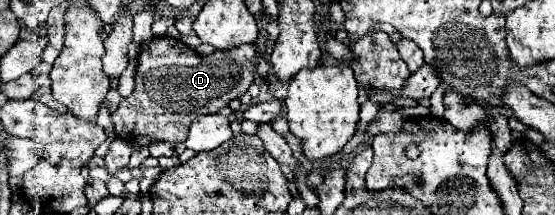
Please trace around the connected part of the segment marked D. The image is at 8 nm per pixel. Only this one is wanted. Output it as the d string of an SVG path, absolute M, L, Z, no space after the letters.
M154 36L140 46L134 92L114 112L114 132L128 144L150 146L152 142L184 142L190 120L200 114L216 114L234 98L240 98L254 82L256 44L216 50L210 56L196 54L172 36Z

